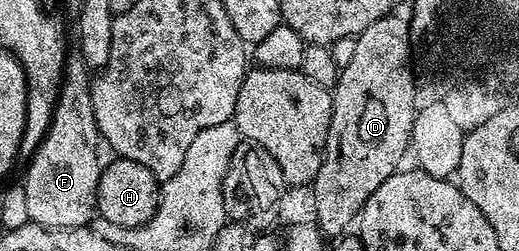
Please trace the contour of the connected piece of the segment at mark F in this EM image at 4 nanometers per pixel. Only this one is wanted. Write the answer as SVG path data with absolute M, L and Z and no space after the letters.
M67 54L66 68L62 70L62 84L58 90L58 100L54 106L50 127L27 166L30 168L26 171L24 186L28 197L28 217L31 223L39 223L42 227L50 227L53 231L87 226L96 215L98 182L102 176L103 164L98 163L100 136L96 125L96 113L92 109L91 82L91 68L87 67L81 54Z

